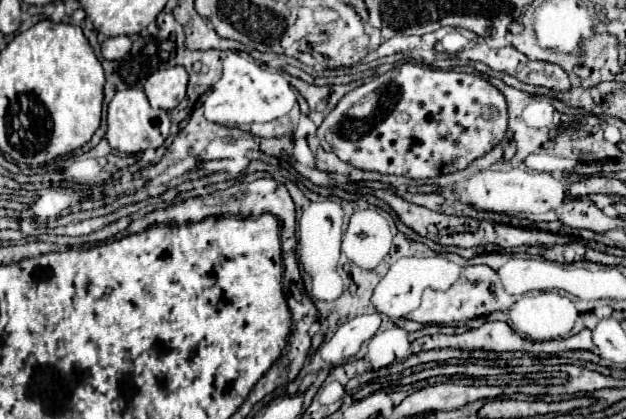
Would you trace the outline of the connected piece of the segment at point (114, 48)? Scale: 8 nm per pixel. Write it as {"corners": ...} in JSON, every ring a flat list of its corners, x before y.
{"corners":[[119,35,119,37,109,37,105,39,105,43,101,45,101,53,107,61,119,61,123,59,131,49,131,41,129,37,125,35]]}

